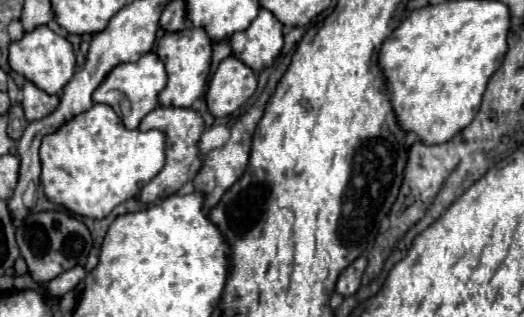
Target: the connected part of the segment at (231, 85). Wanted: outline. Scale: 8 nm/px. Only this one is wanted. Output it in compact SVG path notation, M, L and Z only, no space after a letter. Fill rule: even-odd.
M234 55L226 57L210 81L206 95L208 109L214 117L236 113L256 91L258 73Z

